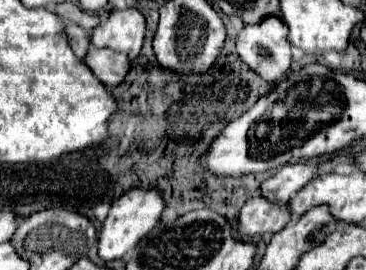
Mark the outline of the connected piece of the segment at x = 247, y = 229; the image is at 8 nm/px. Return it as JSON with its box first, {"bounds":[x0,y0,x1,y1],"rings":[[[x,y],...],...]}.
{"bounds":[238,197,290,239],"rings":[[[264,197],[244,203],[238,217],[238,239],[256,239],[268,233],[278,233],[290,221],[286,205],[274,205]]]}

